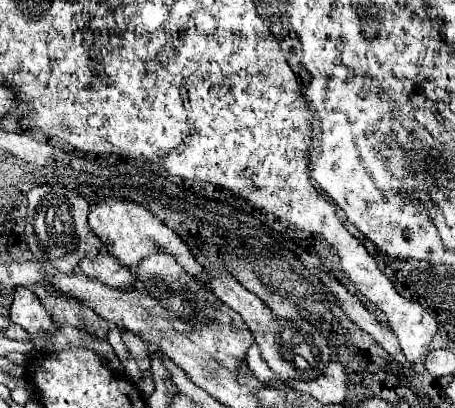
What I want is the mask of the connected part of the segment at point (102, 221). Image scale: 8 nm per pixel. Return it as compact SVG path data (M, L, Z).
M102 198L100 202L96 202L92 208L90 208L90 214L88 214L88 224L90 228L94 230L94 234L106 244L108 252L112 256L116 256L120 260L120 264L124 266L136 266L144 256L164 248L168 250L170 254L174 254L180 262L180 266L192 274L194 278L198 278L200 282L208 282L202 266L192 258L188 246L180 240L180 236L170 230L162 220L158 220L148 208L136 204L136 202L126 202L126 200L116 200L116 198Z

